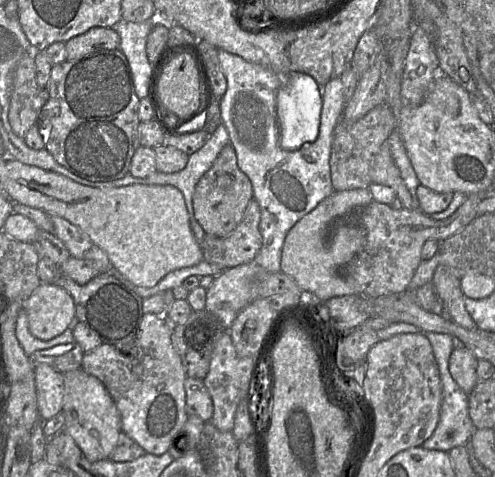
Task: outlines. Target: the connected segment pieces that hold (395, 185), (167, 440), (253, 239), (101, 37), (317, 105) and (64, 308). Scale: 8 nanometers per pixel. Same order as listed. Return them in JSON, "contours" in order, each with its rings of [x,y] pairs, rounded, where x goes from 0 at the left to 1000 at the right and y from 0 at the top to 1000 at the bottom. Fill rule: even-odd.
{"contours":[[[[782,294],[772,302],[752,340],[747,354],[747,384],[764,384],[790,392],[800,403],[814,436],[848,440],[840,438],[838,428],[832,421],[808,358],[790,327]]],[[[291,658],[263,725],[265,732],[236,732],[228,723],[206,719],[170,742],[164,771],[196,790],[214,811],[240,862],[246,904],[275,925],[295,950],[327,954],[349,933],[356,916],[366,912],[366,899],[380,878],[372,813],[376,778],[347,719],[347,679],[331,660]]],[[[511,415],[489,463],[465,491],[436,497],[414,488],[406,512],[412,543],[448,568],[509,547],[529,516],[525,453],[525,432]]],[[[190,57],[131,90],[133,126],[162,126],[202,105],[242,101],[242,75],[220,57]]],[[[586,151],[574,164],[574,176],[560,197],[560,247],[564,264],[564,302],[584,317],[604,312],[614,300],[634,298],[644,281],[651,205],[646,180],[626,157]]],[[[81,595],[46,633],[61,698],[81,713],[125,700],[152,665],[145,621],[109,595]]]]}

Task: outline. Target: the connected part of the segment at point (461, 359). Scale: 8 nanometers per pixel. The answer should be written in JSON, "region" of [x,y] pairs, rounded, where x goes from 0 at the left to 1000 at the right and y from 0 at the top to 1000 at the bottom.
{"region":[[[943,727],[917,730],[907,753],[911,788],[941,824],[954,822],[966,803],[962,784],[964,751]]]}

